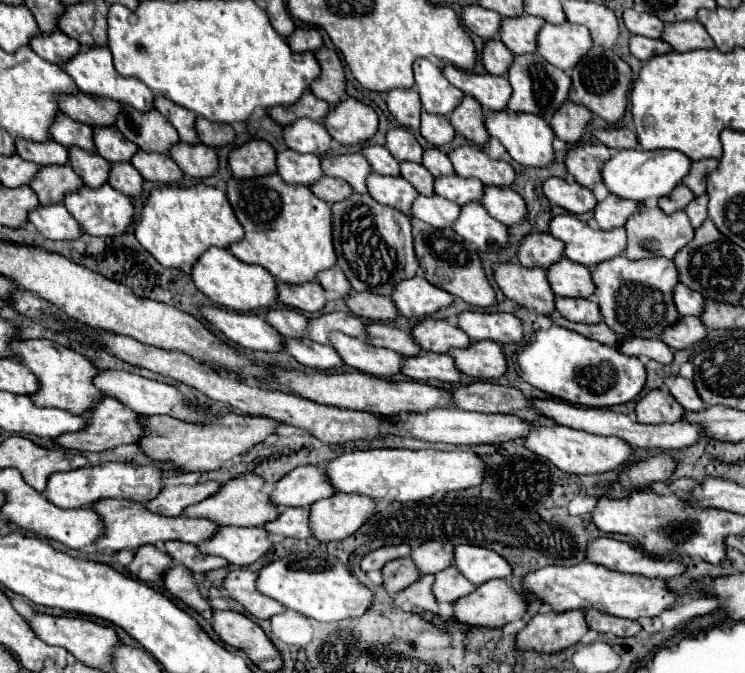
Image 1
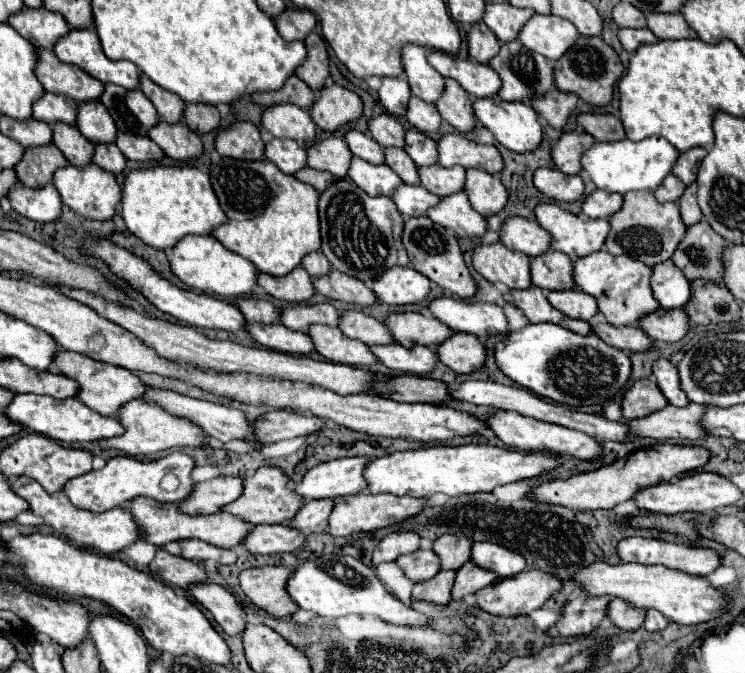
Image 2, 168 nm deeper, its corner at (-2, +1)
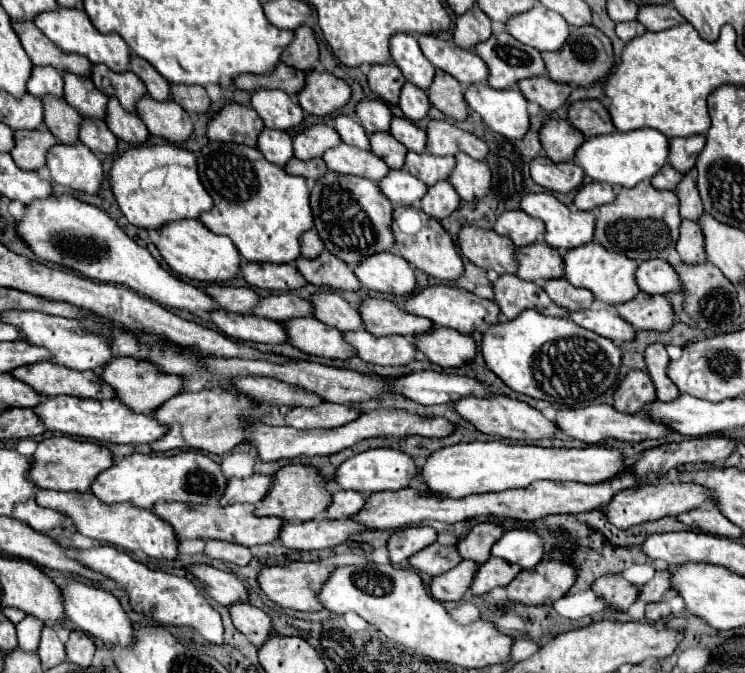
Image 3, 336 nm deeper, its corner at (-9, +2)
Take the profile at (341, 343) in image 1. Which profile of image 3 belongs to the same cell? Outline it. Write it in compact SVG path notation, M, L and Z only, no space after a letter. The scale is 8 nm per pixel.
M298 317L284 323L290 345L302 349L304 353L326 357L326 359L350 359L350 343L342 339L342 331L324 325L314 317Z

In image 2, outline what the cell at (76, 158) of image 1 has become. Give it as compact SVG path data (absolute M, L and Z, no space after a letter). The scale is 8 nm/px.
M55 122L55 126L53 126L53 144L59 146L63 156L75 166L85 166L85 164L91 162L93 144L77 130L77 126Z

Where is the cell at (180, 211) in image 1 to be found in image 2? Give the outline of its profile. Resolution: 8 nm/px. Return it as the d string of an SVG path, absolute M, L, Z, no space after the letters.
M149 166L131 170L125 176L123 190L121 190L121 216L129 228L131 234L141 238L145 244L157 248L157 250L169 250L173 244L177 244L187 234L211 234L215 226L223 224L227 220L223 216L223 210L219 208L217 196L211 188L209 176L193 166Z

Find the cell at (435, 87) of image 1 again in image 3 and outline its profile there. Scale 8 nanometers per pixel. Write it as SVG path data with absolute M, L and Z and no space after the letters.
M398 33L390 39L390 53L394 65L398 65L406 77L406 81L414 83L418 89L428 91L434 81L436 67L424 57L418 41L408 33Z

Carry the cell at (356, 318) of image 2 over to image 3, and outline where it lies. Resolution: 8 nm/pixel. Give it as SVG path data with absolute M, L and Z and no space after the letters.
M318 293L310 297L310 301L314 305L314 317L318 321L340 331L362 329L362 315L358 315L358 309L338 293Z

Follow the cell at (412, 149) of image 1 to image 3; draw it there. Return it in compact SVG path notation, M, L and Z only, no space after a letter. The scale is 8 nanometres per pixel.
M370 99L360 101L358 107L356 107L356 115L360 117L362 127L366 129L368 135L372 135L376 131L388 133L392 117L394 117L392 111L388 109L388 105L384 101L380 101L380 99L376 99L376 101L370 101Z

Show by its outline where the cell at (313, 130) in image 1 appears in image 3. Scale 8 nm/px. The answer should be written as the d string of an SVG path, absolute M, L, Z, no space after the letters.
M268 89L268 91L254 91L252 93L252 107L262 117L268 129L292 131L302 125L304 111L300 103L284 91Z

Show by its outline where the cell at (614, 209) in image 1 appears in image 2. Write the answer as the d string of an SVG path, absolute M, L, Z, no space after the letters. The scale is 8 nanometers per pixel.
M595 190L583 200L581 210L589 218L607 218L607 216L611 216L611 212L617 212L621 208L621 204L623 204L621 200L623 200L623 196L619 196L619 194Z

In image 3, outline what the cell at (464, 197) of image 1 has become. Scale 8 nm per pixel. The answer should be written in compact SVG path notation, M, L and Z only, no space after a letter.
M408 151L406 169L428 187L432 187L434 183L450 177L450 171L454 169L454 157L434 157L430 153L418 155Z

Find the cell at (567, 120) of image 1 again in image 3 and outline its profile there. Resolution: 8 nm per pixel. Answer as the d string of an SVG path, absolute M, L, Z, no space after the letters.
M532 77L532 79L524 79L518 83L520 91L524 93L524 97L528 101L538 103L546 113L554 113L558 111L566 99L572 93L572 87L566 83L556 83L548 77Z

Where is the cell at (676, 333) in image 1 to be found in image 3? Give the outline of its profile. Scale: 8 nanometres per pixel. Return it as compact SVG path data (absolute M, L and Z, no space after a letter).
M640 293L632 301L616 305L616 311L628 323L632 323L634 329L668 331L668 329L674 327L674 321L676 321L672 303L662 295Z

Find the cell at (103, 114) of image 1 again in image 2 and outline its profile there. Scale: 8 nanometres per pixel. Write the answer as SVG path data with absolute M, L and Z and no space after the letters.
M35 48L37 50L37 64L35 74L45 90L71 96L77 102L83 100L99 100L103 92L103 84L83 72L81 68L75 68L71 64L63 64L53 50Z

